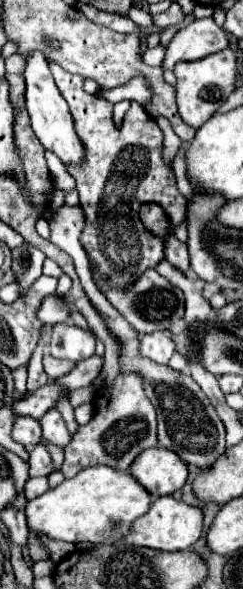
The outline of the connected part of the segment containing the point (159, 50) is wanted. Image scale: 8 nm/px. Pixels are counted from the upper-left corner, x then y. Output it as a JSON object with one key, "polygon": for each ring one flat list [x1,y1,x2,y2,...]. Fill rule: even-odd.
{"polygon":[[158,43,156,47,147,49,146,53,143,55,143,61,151,67,160,66,164,59,165,53,166,47,164,47,162,43]]}

